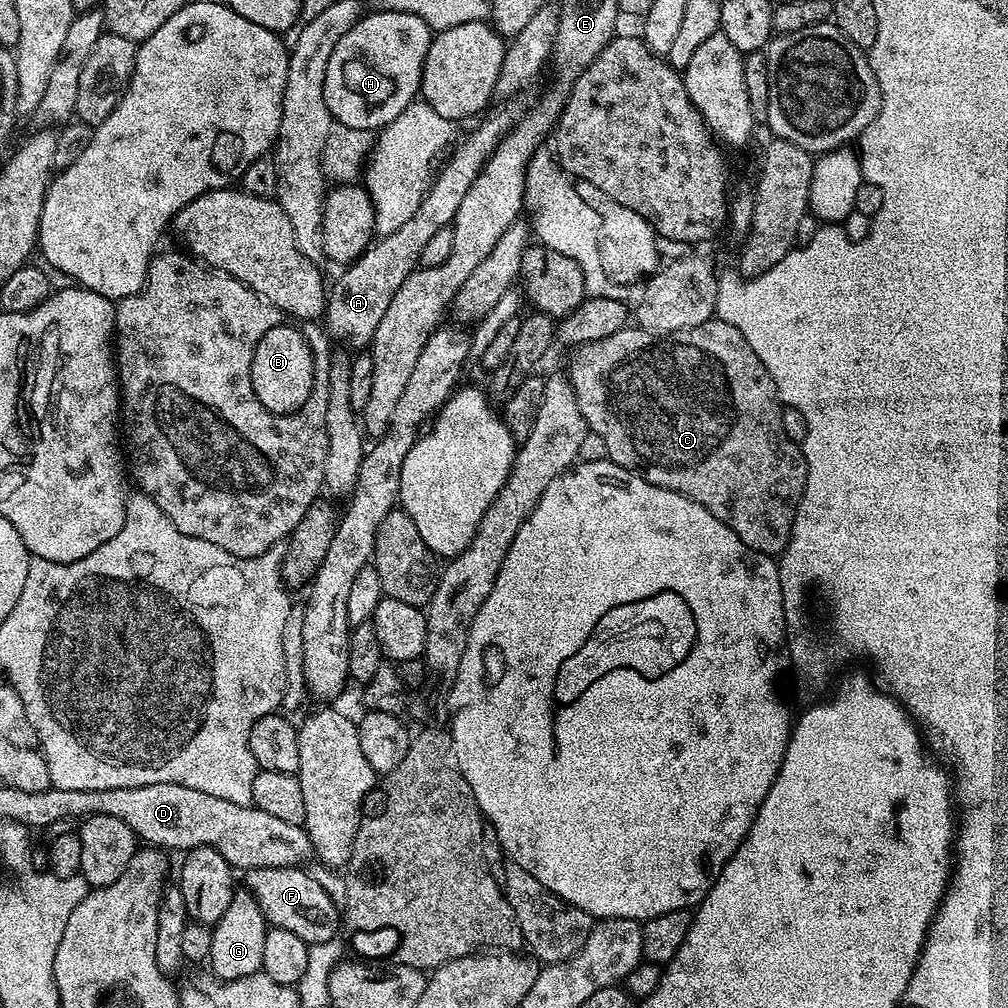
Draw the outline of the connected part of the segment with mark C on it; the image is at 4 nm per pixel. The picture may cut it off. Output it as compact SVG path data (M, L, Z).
M715 318L702 322L702 326L694 326L690 330L678 330L669 336L655 336L639 326L626 326L610 338L602 338L593 344L582 344L575 349L572 361L568 364L566 375L572 384L574 394L578 398L578 408L582 418L588 424L588 431L598 434L602 442L606 442L608 459L613 460L618 466L622 466L631 472L637 472L643 480L649 480L654 486L665 488L671 492L682 494L710 510L718 522L726 522L746 546L750 546L755 552L761 552L767 556L776 558L783 552L792 533L792 523L796 517L796 507L804 493L806 486L806 462L804 450L799 444L795 444L790 438L786 438L786 430L782 430L782 414L784 408L774 378L766 366L750 350L746 338L730 322L722 322Z

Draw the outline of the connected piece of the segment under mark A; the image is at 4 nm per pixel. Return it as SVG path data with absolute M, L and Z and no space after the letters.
M512 102L501 103L498 106L500 108L479 128L474 129L462 144L455 145L457 148L452 157L444 165L439 165L434 183L425 193L424 200L410 222L402 222L398 230L381 235L369 244L357 260L353 260L341 271L344 273L333 284L331 281L326 296L326 331L333 341L341 340L346 347L356 348L352 350L364 350L371 345L374 330L378 330L378 322L382 322L394 294L398 294L398 286L402 286L402 282L406 282L406 278L410 278L410 274L420 267L422 249L427 240L437 230L451 225L452 219L458 214L458 206L462 206L462 198L466 198L470 186L474 186L474 178L478 178L484 163L492 156L492 151L515 126L518 113L514 105Z

